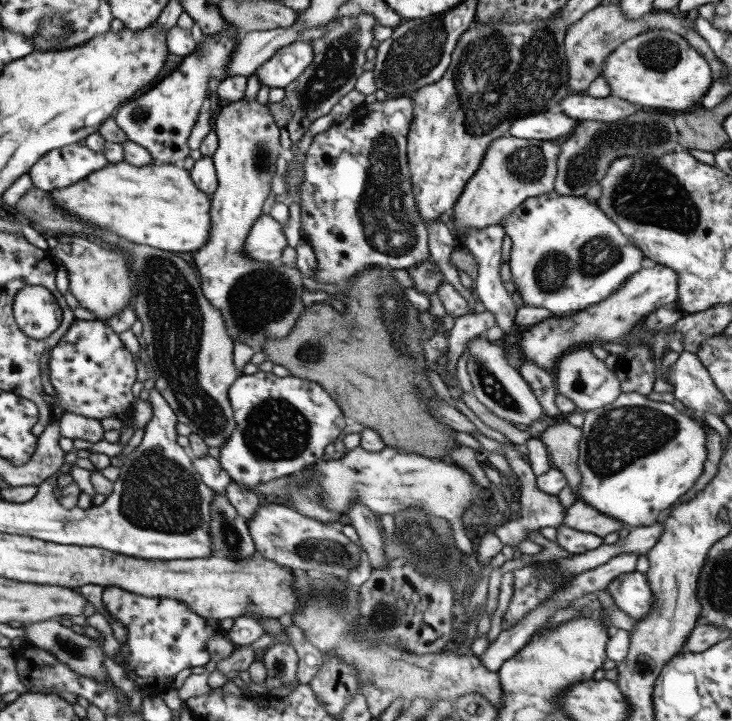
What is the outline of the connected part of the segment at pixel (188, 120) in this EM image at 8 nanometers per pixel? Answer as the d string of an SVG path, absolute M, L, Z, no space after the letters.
M237 28L204 36L202 42L197 44L196 54L188 54L174 71L119 106L114 118L116 125L128 136L128 141L150 152L155 165L180 165L184 158L190 156L187 138L205 106L211 104L209 96L213 90L210 90L210 80L222 82L229 77L226 68L239 46L240 38Z

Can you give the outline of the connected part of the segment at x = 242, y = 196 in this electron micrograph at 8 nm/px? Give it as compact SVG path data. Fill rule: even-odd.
M240 98L236 102L218 103L218 118L216 118L216 136L219 138L218 148L213 154L213 162L218 178L218 187L210 196L210 222L212 229L208 235L206 245L187 255L194 265L206 300L220 310L228 336L232 340L238 340L247 344L258 352L266 346L268 340L274 338L286 338L292 328L296 326L296 320L304 312L307 304L302 301L304 283L298 269L292 265L283 264L278 267L268 262L257 262L247 256L246 236L250 228L260 216L266 198L272 193L272 178L276 174L276 162L280 154L280 130L268 111L267 104L260 104L256 99L246 100Z

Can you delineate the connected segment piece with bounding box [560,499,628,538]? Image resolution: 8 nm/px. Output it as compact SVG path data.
M578 499L570 508L566 509L566 515L560 526L602 538L610 533L618 533L624 526L628 527L605 515L588 507L582 500Z

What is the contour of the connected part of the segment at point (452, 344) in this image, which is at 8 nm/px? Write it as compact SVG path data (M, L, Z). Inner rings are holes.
M488 311L455 318L454 327L447 338L449 343L448 364L445 365L447 374L456 377L456 363L465 350L466 342L475 336L485 334L494 322L495 318Z

